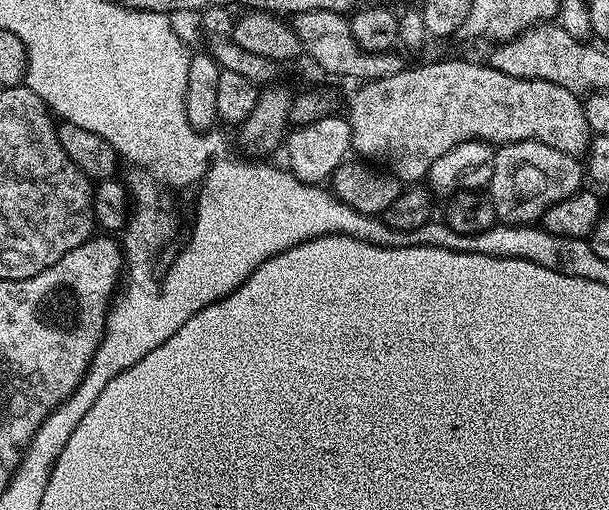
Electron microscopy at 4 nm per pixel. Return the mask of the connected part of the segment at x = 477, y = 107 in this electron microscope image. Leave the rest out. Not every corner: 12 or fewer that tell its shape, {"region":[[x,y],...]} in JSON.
{"region":[[486,63],[360,84],[352,150],[404,183],[462,141],[582,158],[583,101]]}

